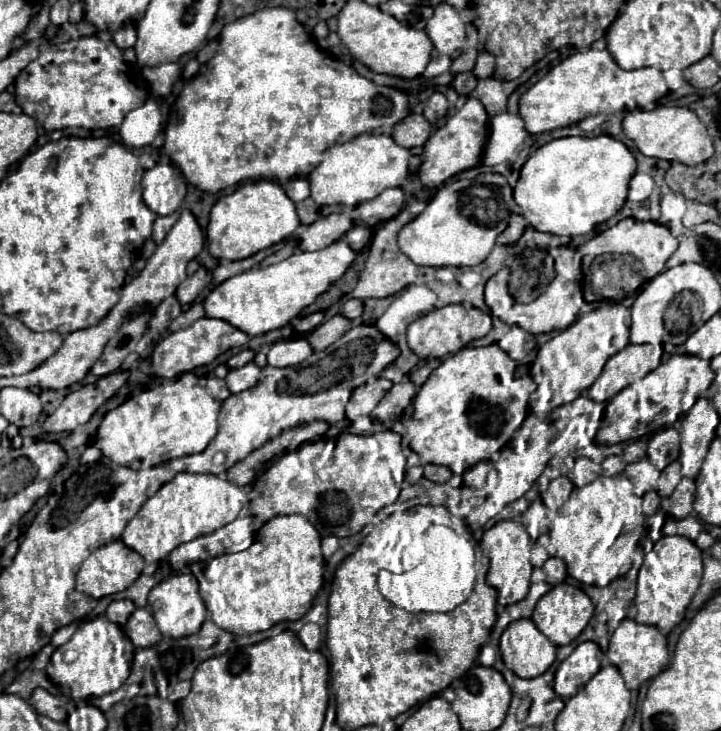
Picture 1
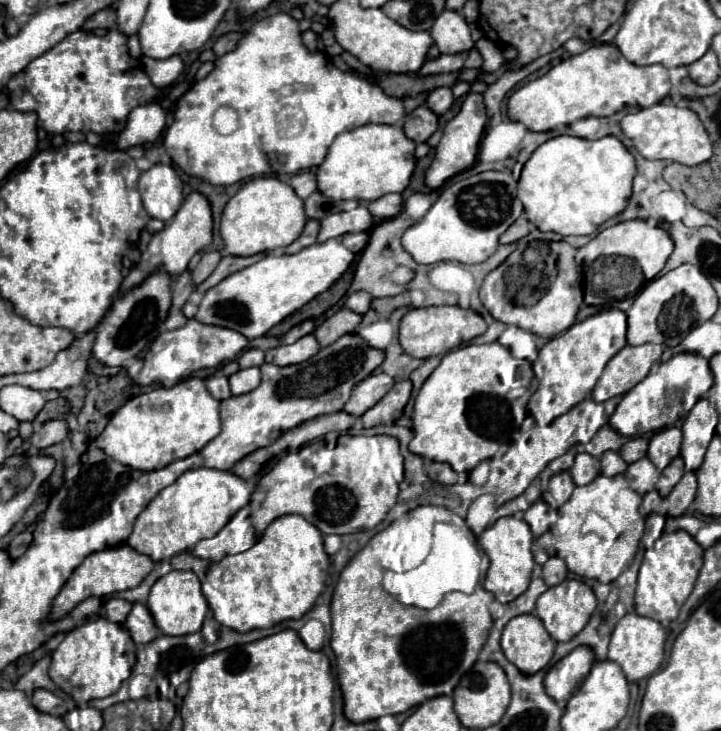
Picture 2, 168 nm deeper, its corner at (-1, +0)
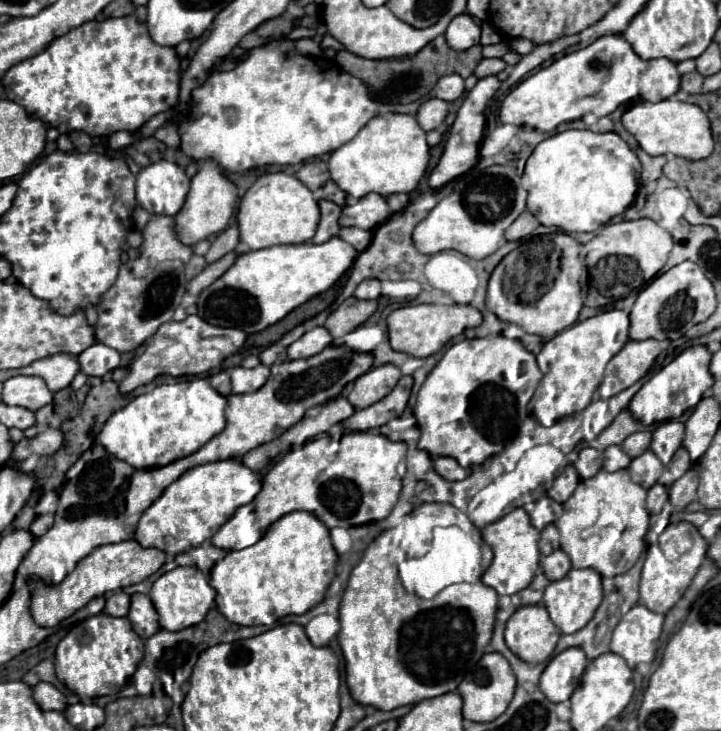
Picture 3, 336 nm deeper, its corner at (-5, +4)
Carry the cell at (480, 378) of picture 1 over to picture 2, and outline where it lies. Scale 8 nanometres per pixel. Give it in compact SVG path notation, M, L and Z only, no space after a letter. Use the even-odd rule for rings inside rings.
M499 342L491 344L467 344L447 352L441 364L431 372L431 376L421 386L415 398L411 429L413 439L409 450L417 456L447 462L455 472L469 472L479 462L493 458L501 444L509 444L515 430L527 416L527 400L537 388L537 378L527 360L515 358Z

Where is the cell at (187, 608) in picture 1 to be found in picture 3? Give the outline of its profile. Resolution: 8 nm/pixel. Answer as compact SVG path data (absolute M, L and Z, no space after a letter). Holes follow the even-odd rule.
M179 566L175 570L159 576L157 582L153 584L149 596L151 596L151 602L159 615L161 628L177 632L177 630L183 630L183 628L203 622L207 610L211 608L211 604L215 600L215 590L207 584L207 580L199 568Z

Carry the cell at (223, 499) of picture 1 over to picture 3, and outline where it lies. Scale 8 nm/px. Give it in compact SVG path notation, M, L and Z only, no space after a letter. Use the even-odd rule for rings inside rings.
M221 460L195 466L177 478L165 492L143 512L135 540L143 548L159 548L166 554L177 555L209 540L233 512L251 502L261 490L261 476L239 460Z

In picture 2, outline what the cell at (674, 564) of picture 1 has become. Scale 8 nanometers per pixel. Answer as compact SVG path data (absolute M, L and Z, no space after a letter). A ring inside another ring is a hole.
M677 530L663 532L661 538L655 542L653 550L659 554L659 566L649 566L649 562L643 562L637 578L635 612L667 626L671 620L677 618L679 608L695 586L695 580L703 566L703 548L695 542L691 534L687 534L685 530Z

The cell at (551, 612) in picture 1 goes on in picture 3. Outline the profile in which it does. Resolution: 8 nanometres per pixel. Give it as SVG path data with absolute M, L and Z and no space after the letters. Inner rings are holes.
M571 570L565 578L551 582L545 590L545 596L543 596L545 608L547 608L553 624L563 634L573 634L573 632L581 630L593 618L601 600L603 600L601 576L595 574L595 570Z

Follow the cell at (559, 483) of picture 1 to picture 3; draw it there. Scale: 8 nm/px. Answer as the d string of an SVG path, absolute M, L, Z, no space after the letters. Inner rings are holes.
M569 464L569 466L555 478L555 482L553 482L553 486L547 490L547 494L549 494L555 502L563 504L563 502L575 492L577 484L579 484L579 474L577 474L575 468Z

